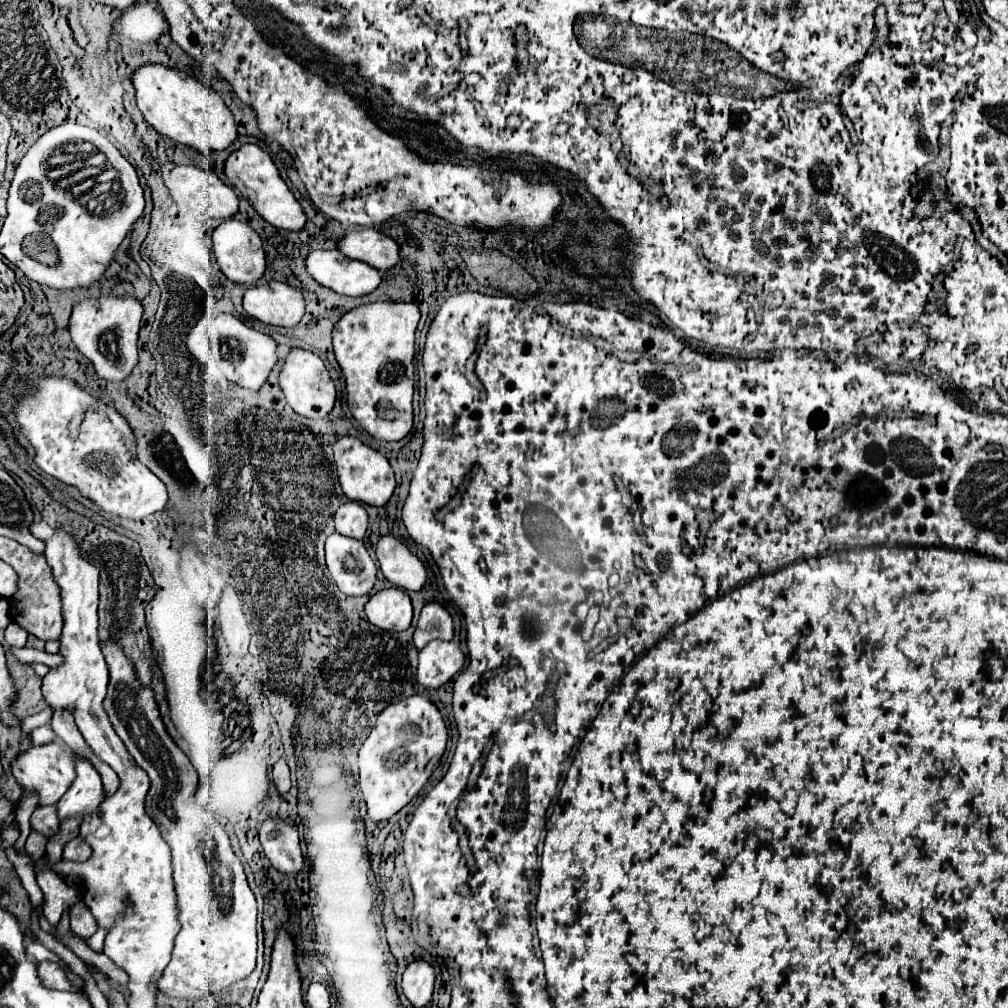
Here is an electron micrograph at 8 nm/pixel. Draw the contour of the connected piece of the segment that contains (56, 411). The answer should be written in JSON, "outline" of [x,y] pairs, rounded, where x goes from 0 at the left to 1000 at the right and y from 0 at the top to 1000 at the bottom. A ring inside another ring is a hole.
{"outline":[[[60,373],[38,377],[36,391],[26,393],[22,397],[22,403],[16,409],[16,417],[18,421],[22,421],[24,431],[28,433],[30,440],[36,444],[36,460],[46,470],[52,470],[63,480],[75,482],[81,488],[81,492],[93,496],[103,508],[137,516],[165,502],[167,498],[165,482],[157,472],[153,472],[143,460],[137,458],[133,429],[127,423],[125,415],[119,413],[111,403],[91,395],[85,387],[77,385],[71,377]]]}

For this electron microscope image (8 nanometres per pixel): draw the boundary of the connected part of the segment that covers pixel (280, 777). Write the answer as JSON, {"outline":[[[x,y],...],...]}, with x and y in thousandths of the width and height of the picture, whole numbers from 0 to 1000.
{"outline":[[[276,754],[270,760],[270,774],[272,774],[278,788],[284,788],[288,784],[288,764],[286,764],[284,754]]]}

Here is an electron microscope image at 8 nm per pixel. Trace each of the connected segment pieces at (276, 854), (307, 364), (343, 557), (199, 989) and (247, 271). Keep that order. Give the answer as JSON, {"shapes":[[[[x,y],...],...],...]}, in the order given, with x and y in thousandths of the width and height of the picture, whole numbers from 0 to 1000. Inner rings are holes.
{"shapes":[[[[264,812],[258,819],[258,837],[264,851],[280,867],[298,867],[302,861],[302,851],[298,843],[298,831],[292,819],[278,812]]],[[[288,347],[288,351],[284,351],[284,359],[282,365],[278,369],[278,385],[288,401],[288,405],[304,415],[321,415],[327,411],[327,407],[331,405],[333,399],[333,383],[321,363],[321,359],[306,347]]],[[[335,528],[323,534],[323,560],[333,575],[333,581],[343,589],[343,591],[361,591],[371,583],[373,577],[373,560],[369,558],[363,542],[359,536],[347,536]]],[[[101,635],[99,643],[109,663],[103,704],[133,756],[149,772],[149,798],[145,804],[171,841],[181,923],[173,933],[171,952],[155,978],[165,988],[185,992],[202,990],[212,984],[216,978],[214,972],[220,972],[220,980],[224,980],[248,968],[254,958],[254,895],[248,895],[252,887],[244,875],[238,851],[228,845],[230,841],[224,841],[224,845],[210,845],[210,849],[208,841],[204,841],[202,810],[192,798],[196,780],[194,764],[165,726],[151,683],[137,675],[133,657],[123,649],[117,637]],[[198,897],[204,903],[198,903]]],[[[228,216],[222,218],[214,228],[212,228],[212,252],[216,256],[216,264],[222,270],[222,274],[234,282],[252,282],[262,274],[264,268],[264,252],[260,248],[260,238],[258,234],[242,220]]]]}

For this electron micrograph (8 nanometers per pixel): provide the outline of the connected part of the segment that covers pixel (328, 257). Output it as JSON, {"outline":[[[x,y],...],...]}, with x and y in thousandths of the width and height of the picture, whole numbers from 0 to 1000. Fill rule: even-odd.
{"outline":[[[313,248],[304,256],[306,272],[339,294],[363,294],[375,286],[379,272],[363,260],[343,256],[337,248]]]}

